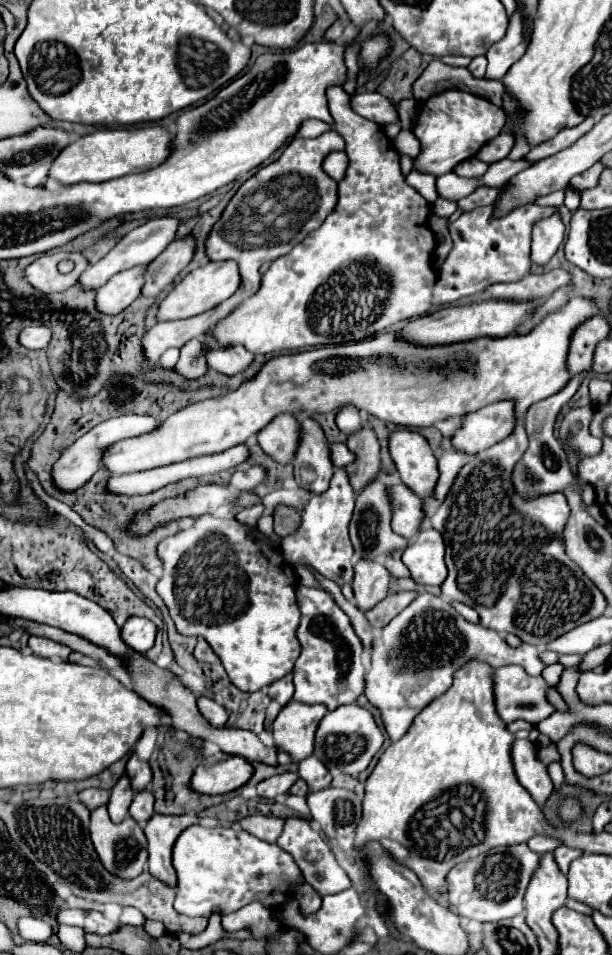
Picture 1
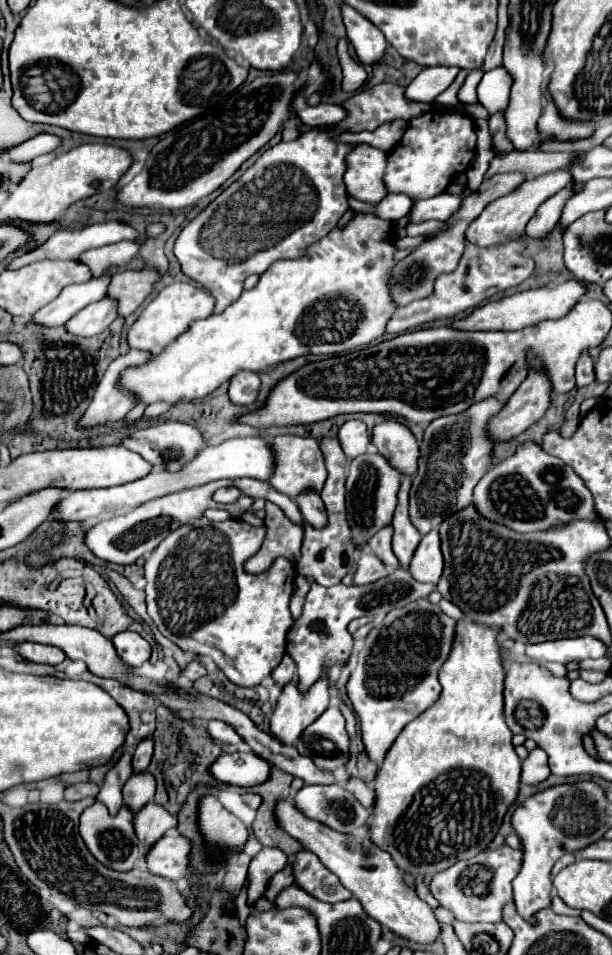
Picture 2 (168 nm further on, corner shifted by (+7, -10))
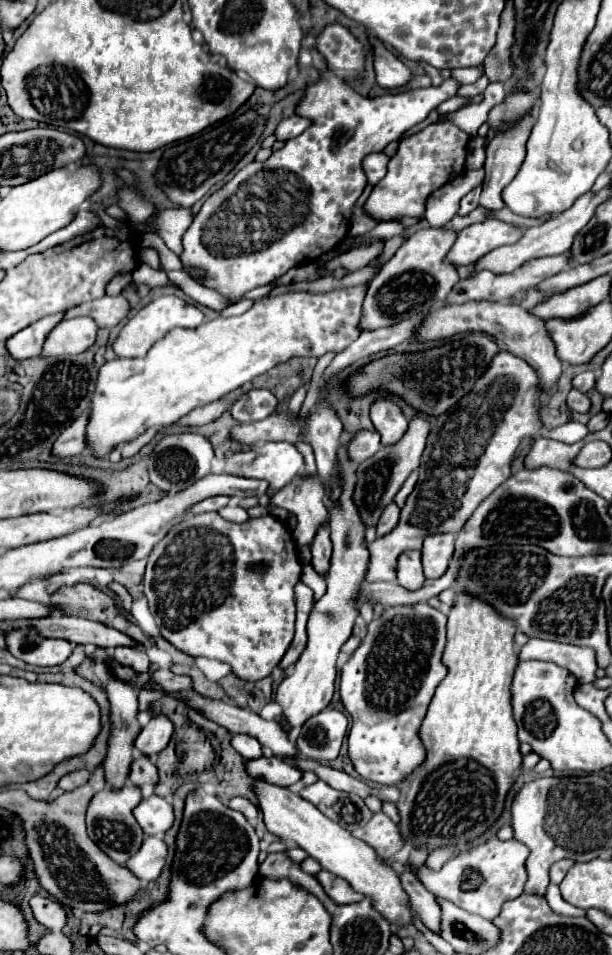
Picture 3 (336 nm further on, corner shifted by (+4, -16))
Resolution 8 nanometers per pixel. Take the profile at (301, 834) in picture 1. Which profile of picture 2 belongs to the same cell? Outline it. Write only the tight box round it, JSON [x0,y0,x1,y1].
[289,850,353,902]

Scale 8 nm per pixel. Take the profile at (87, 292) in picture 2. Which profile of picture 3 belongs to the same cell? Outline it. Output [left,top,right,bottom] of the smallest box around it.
[6,312,64,360]

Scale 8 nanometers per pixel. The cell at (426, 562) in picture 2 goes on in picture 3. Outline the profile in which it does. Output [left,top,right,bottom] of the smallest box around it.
[422,534,454,578]

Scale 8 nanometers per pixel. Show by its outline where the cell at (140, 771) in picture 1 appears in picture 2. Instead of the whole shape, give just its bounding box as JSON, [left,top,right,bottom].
[133,740,153,772]

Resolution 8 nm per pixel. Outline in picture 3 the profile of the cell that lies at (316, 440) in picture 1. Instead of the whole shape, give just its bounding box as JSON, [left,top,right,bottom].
[312,524,332,576]

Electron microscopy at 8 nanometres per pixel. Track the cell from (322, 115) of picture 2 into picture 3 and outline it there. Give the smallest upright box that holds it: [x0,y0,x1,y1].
[274,116,310,142]

